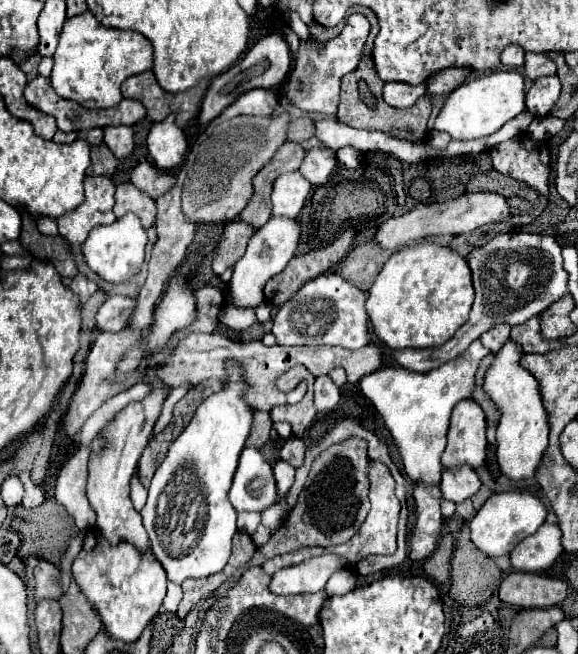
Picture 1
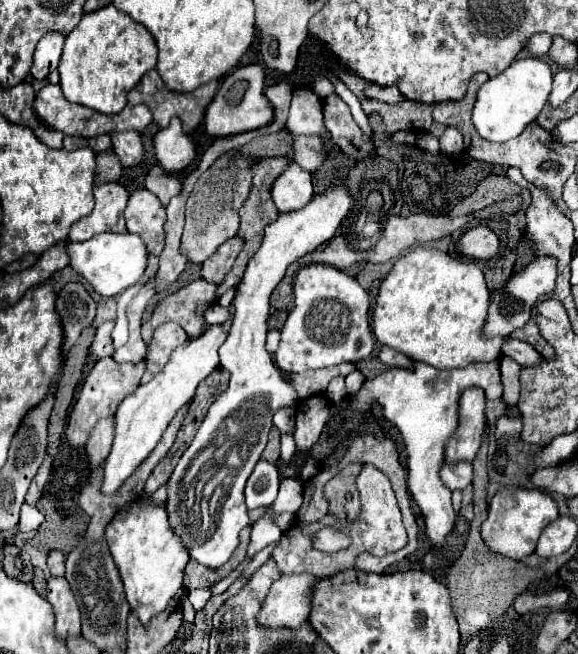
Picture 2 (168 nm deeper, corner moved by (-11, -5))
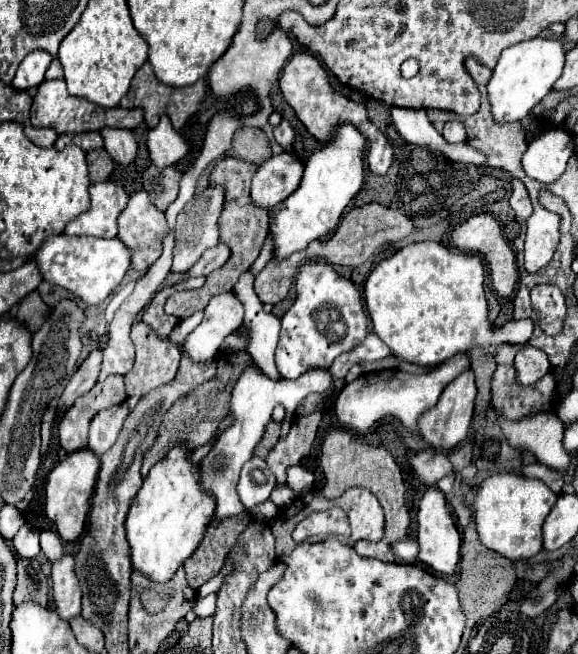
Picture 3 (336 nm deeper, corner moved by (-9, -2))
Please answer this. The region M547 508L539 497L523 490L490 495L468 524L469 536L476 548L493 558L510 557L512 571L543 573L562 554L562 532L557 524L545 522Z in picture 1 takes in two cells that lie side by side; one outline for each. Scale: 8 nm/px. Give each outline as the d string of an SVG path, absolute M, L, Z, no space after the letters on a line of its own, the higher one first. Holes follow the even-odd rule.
M511 490L490 495L482 508L475 512L468 524L469 536L476 548L486 552L493 558L508 556L526 537L536 533L545 523L547 508L539 497L523 490Z
M545 522L509 553L512 571L543 573L562 554L561 540L560 526Z

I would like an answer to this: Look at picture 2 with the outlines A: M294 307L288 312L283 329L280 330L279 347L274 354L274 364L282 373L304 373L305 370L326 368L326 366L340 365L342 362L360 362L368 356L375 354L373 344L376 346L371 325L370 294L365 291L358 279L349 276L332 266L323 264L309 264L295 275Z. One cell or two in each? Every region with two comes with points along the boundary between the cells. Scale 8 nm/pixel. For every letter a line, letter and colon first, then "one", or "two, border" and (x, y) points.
A: one

